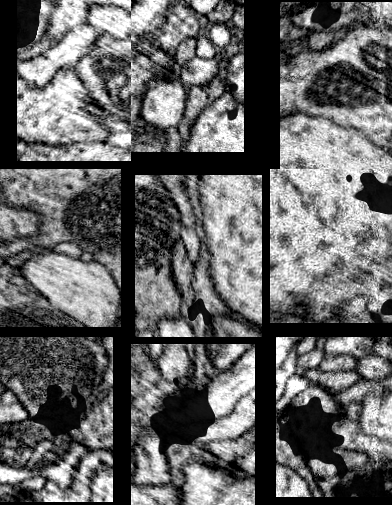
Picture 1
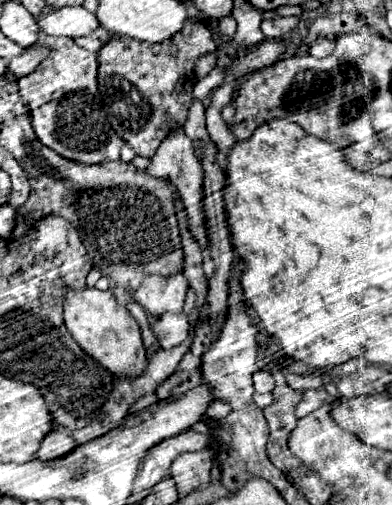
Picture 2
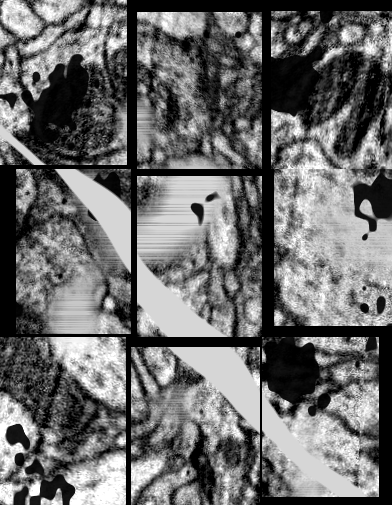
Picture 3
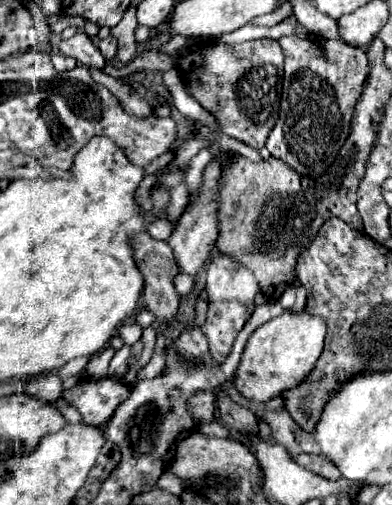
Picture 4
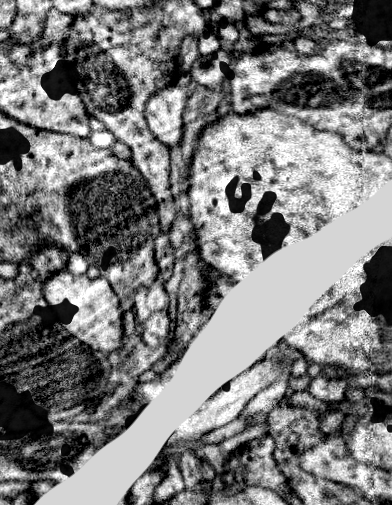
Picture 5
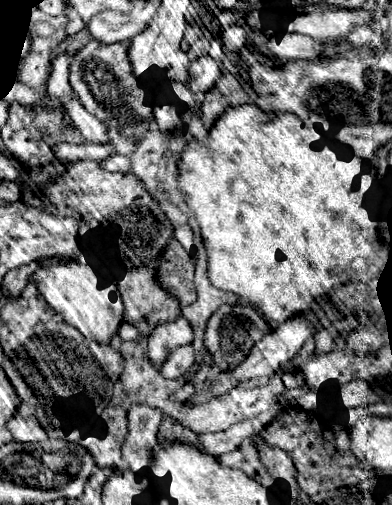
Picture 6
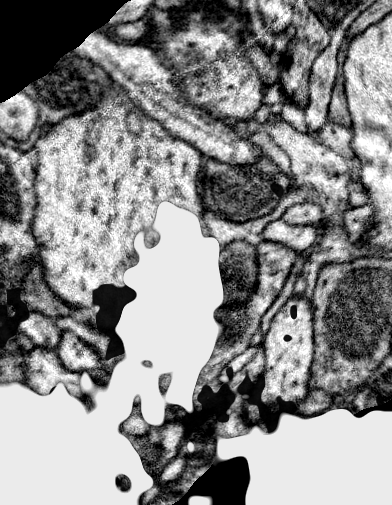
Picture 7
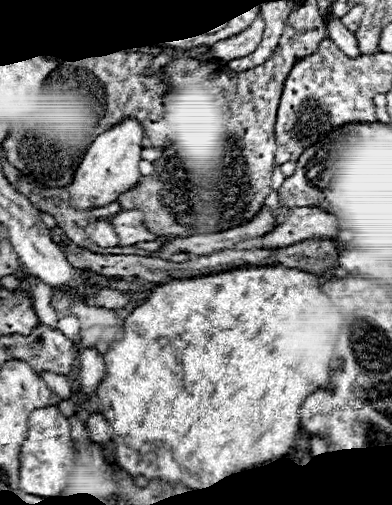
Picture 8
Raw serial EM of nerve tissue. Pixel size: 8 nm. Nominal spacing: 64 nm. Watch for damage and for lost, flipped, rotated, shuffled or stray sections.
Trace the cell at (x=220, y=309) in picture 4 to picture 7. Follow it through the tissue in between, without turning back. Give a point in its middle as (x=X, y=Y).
(x=306, y=213)

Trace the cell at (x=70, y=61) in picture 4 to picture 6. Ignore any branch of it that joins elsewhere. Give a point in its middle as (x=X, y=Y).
(x=292, y=47)

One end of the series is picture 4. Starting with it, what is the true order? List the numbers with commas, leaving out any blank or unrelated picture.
4, 3, 2, 8, 5, 1, 6, 7

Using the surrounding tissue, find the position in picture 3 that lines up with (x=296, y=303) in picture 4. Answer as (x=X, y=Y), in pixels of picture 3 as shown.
(x=101, y=312)

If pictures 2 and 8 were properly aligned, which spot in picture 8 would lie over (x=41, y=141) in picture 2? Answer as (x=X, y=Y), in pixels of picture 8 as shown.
(x=287, y=77)

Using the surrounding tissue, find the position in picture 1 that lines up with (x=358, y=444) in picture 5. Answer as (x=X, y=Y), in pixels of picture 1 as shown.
(x=363, y=414)

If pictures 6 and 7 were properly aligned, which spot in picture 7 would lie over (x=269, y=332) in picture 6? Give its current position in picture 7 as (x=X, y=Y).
(x=219, y=162)

